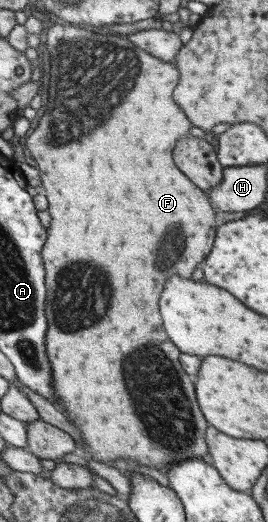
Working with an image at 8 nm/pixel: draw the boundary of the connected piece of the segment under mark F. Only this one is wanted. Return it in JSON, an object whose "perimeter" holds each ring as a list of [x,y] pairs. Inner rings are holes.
{"perimeter":[[[52,22],[46,29],[46,48],[50,56],[50,72],[48,72],[49,88],[46,91],[46,107],[42,116],[32,132],[26,136],[24,147],[28,149],[30,158],[35,162],[39,171],[40,190],[45,195],[48,206],[50,223],[46,228],[46,237],[42,244],[42,261],[46,271],[46,301],[44,301],[44,315],[48,321],[48,329],[44,336],[44,347],[46,357],[52,369],[50,376],[51,391],[53,397],[57,398],[59,410],[66,417],[66,420],[78,431],[78,435],[84,441],[81,450],[76,446],[77,452],[81,453],[87,460],[113,467],[115,460],[129,460],[134,464],[154,467],[154,469],[168,468],[168,465],[184,462],[190,458],[196,460],[206,456],[207,448],[204,441],[204,417],[196,407],[194,401],[194,389],[190,377],[180,369],[178,363],[178,349],[166,339],[164,333],[150,333],[150,331],[162,331],[160,327],[160,315],[158,315],[158,297],[164,285],[164,281],[172,275],[188,279],[196,265],[208,255],[213,244],[215,226],[214,211],[206,198],[206,193],[197,189],[189,179],[186,179],[172,163],[170,151],[180,135],[186,136],[191,126],[190,121],[182,109],[172,99],[172,90],[178,82],[178,69],[175,63],[164,63],[156,57],[152,57],[133,45],[124,36],[114,33],[105,33],[83,26],[77,27],[73,24]],[[98,273],[108,273],[110,283],[118,283],[118,289],[98,289]]]}

